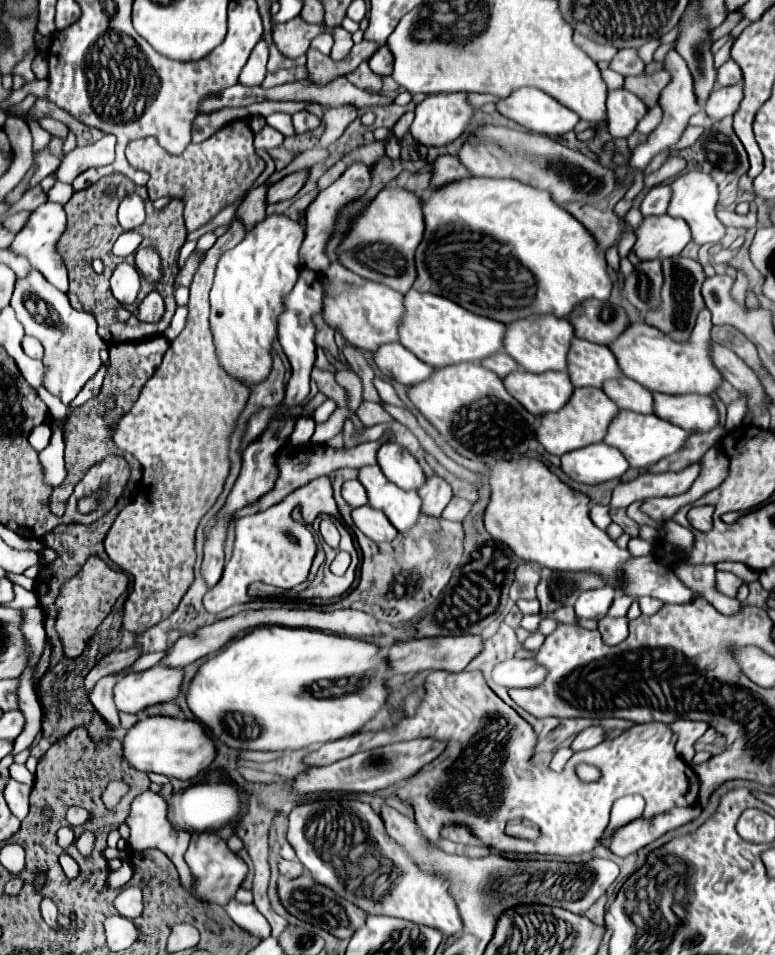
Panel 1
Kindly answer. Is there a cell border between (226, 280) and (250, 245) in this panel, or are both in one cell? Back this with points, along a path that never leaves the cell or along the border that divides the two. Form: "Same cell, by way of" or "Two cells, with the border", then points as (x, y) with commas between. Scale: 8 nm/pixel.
Same cell, by way of (236, 268)

